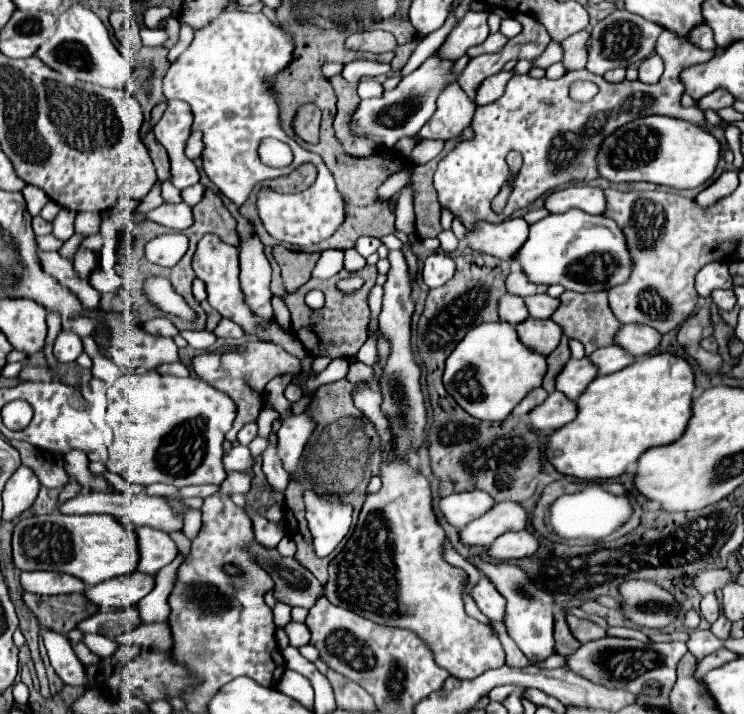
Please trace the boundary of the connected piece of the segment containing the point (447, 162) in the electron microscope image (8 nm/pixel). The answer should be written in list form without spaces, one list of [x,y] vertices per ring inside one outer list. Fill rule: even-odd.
[[[665,30],[655,52],[665,60],[665,72],[655,86],[641,82],[623,80],[619,84],[609,84],[603,76],[591,74],[589,70],[567,72],[559,80],[531,78],[529,74],[517,74],[509,80],[505,94],[487,104],[479,106],[473,116],[473,140],[459,142],[453,152],[449,152],[435,172],[435,190],[439,194],[441,208],[447,208],[467,230],[473,230],[477,222],[499,224],[511,216],[511,212],[529,206],[539,196],[569,184],[569,182],[593,182],[597,180],[597,152],[607,136],[611,136],[623,124],[651,114],[665,114],[673,118],[689,120],[701,126],[703,112],[697,108],[683,108],[679,98],[683,94],[681,72],[687,66],[701,64],[713,58],[713,52],[701,50],[687,40],[671,36]],[[575,80],[593,80],[599,86],[599,94],[589,102],[575,102],[569,98],[569,84]],[[565,134],[579,134],[579,142],[567,142]],[[577,144],[577,146],[575,146]],[[581,144],[581,146],[579,146]],[[509,150],[519,150],[523,156],[523,166],[517,174],[511,174],[505,156]],[[503,184],[511,184],[511,196],[507,208],[501,214],[491,210],[491,200],[499,194]]]

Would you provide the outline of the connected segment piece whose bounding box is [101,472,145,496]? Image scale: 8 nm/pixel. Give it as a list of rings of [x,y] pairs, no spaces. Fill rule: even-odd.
[[[103,472],[101,476],[107,480],[107,484],[113,492],[123,492],[123,494],[131,496],[131,494],[139,494],[139,492],[145,490],[143,486],[135,486],[135,484],[129,484],[127,480],[121,480],[121,476],[117,476],[113,472]]]

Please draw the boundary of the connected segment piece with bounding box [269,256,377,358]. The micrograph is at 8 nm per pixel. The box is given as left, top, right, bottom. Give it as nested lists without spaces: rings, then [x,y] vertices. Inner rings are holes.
[[[271,256],[269,260],[270,265],[275,270],[275,280],[271,280],[271,292],[275,296],[279,296],[289,312],[291,312],[291,328],[295,332],[295,336],[303,342],[305,350],[311,354],[311,356],[327,356],[327,358],[353,358],[357,354],[357,350],[363,346],[363,342],[367,340],[367,324],[370,322],[370,309],[368,306],[368,295],[373,286],[375,286],[375,280],[377,280],[377,266],[365,266],[361,268],[359,274],[365,284],[362,288],[357,290],[353,294],[341,294],[337,290],[336,282],[342,278],[347,278],[351,275],[350,272],[342,270],[339,274],[326,279],[321,280],[317,278],[311,278],[307,284],[297,288],[295,292],[287,292],[285,286],[283,286],[283,280],[281,280],[281,272],[279,272],[279,266],[275,266],[275,260]],[[313,288],[319,288],[323,290],[325,294],[325,306],[321,310],[311,310],[307,304],[305,304],[305,296],[309,290]]]

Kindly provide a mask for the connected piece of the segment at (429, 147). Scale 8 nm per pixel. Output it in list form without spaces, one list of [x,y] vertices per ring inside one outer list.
[[[421,140],[411,152],[411,160],[415,164],[427,164],[435,156],[439,156],[441,150],[443,150],[443,140]]]

